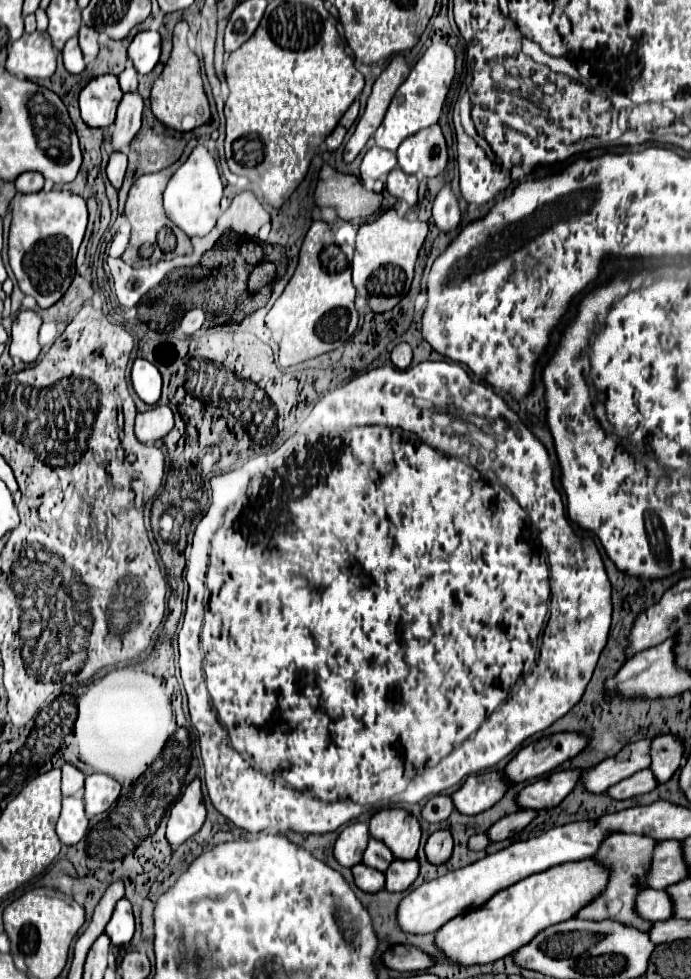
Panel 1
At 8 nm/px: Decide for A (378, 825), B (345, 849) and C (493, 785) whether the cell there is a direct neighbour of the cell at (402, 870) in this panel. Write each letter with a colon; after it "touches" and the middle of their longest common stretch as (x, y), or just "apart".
A: touches (405, 860)
B: apart
C: apart

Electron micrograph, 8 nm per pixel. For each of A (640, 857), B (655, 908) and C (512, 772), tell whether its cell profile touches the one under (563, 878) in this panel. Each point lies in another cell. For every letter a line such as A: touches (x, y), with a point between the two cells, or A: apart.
A: touches (601, 891)
B: apart
C: apart

